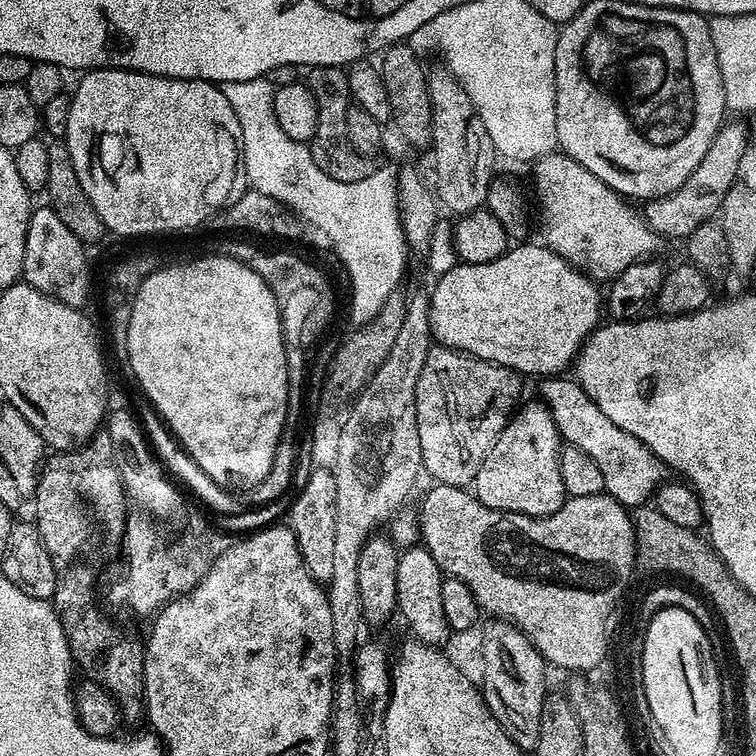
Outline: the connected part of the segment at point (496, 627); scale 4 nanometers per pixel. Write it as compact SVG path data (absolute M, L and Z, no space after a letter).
M490 620L483 627L484 672L480 683L487 708L511 740L525 752L533 751L541 729L546 690L546 661L527 636L507 621Z

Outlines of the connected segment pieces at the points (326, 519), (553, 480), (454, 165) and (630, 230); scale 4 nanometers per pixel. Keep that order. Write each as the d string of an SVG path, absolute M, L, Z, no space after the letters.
M313 467L309 480L296 493L296 501L291 501L286 513L287 527L298 542L306 570L318 581L330 581L334 578L334 501L338 498L335 471L331 467Z
M521 403L511 420L498 434L486 454L474 481L474 495L486 506L499 512L527 516L549 516L563 506L566 493L560 473L562 441L558 426L543 403Z
M443 66L429 67L428 89L432 111L432 160L436 163L434 192L439 203L455 214L467 214L485 207L487 190L492 180L494 149L482 118L474 110L470 98L452 73Z
M557 150L531 165L532 184L540 203L542 243L568 264L597 282L611 282L631 264L657 255L662 237L620 193L606 186L586 166Z

